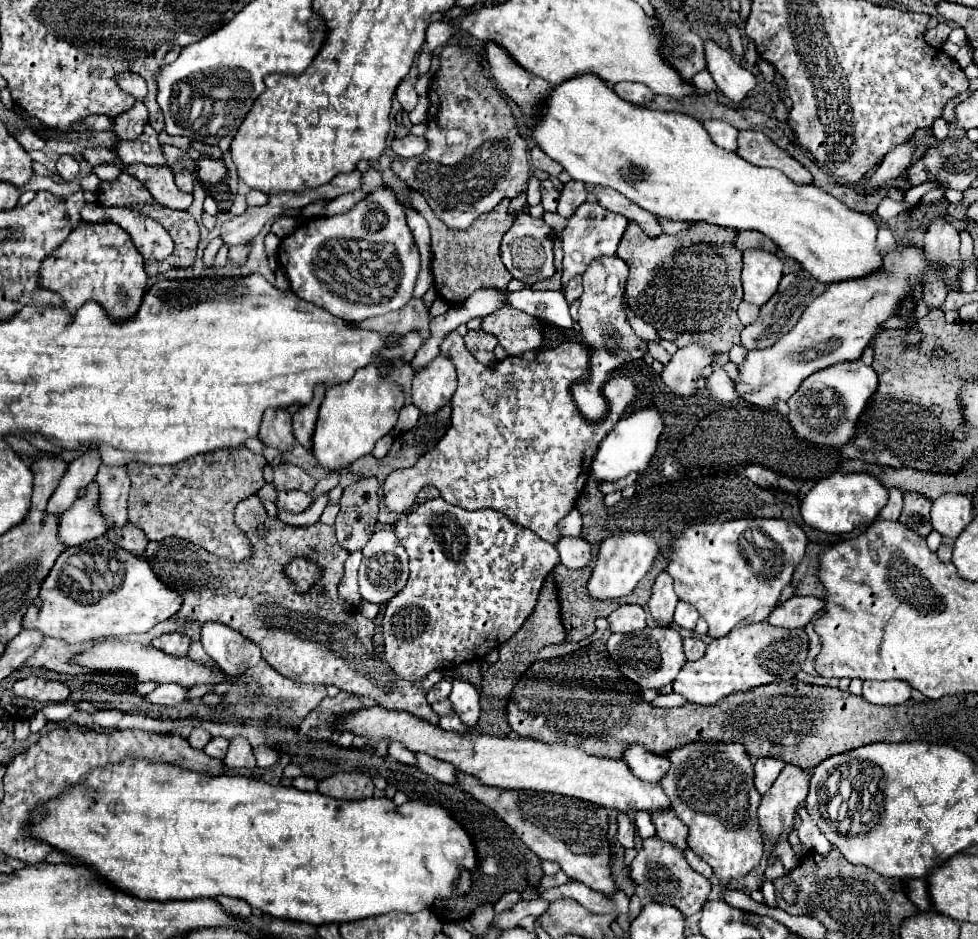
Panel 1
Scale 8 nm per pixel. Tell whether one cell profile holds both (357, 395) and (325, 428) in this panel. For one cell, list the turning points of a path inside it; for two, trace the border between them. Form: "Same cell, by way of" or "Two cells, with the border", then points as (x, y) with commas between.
Same cell, by way of (339, 412)

